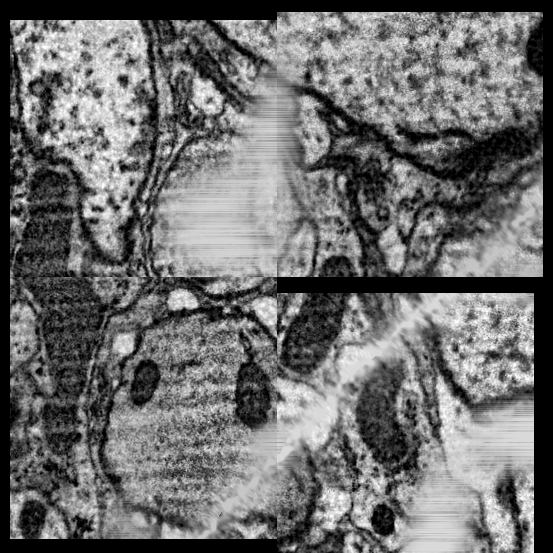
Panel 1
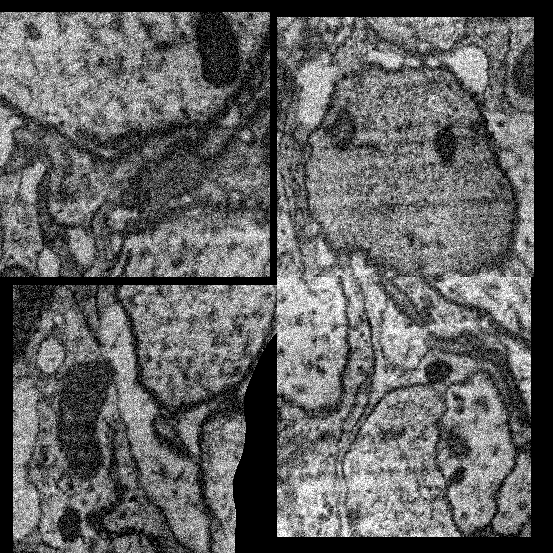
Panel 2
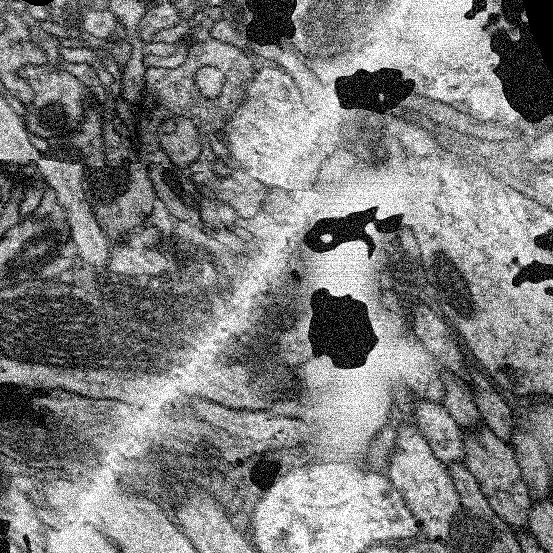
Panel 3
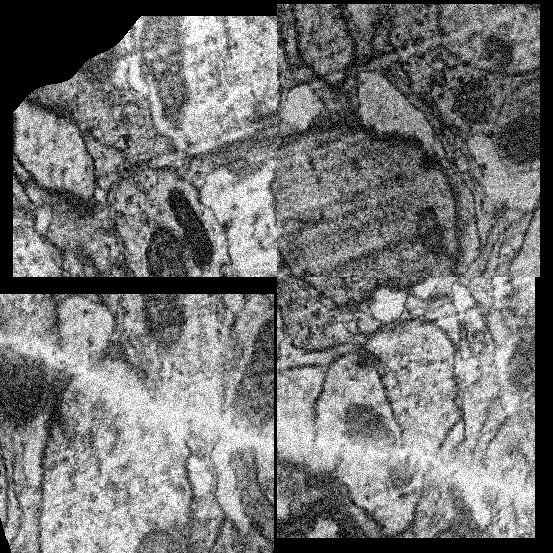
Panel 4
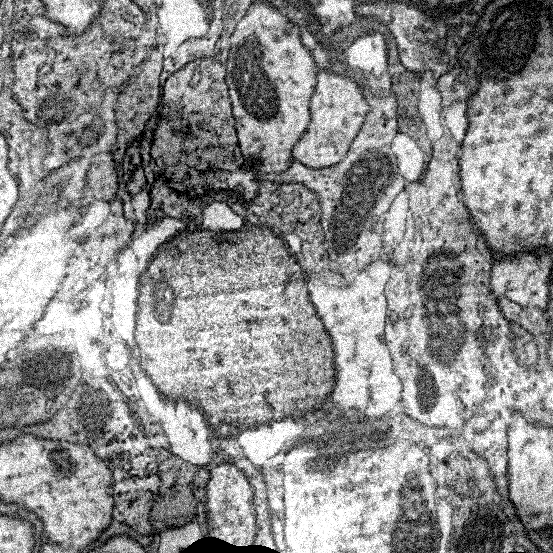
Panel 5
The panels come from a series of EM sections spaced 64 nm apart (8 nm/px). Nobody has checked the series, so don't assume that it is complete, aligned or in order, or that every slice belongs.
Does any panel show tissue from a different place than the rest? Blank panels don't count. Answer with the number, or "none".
3

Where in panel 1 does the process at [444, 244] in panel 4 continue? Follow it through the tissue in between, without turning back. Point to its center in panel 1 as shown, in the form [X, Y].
[208, 430]

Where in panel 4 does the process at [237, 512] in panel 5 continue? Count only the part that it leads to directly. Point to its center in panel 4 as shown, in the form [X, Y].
[323, 43]

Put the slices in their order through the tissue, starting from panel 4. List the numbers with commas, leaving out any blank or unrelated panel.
4, 5, 2, 1

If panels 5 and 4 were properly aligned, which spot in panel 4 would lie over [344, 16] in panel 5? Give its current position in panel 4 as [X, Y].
[312, 521]

